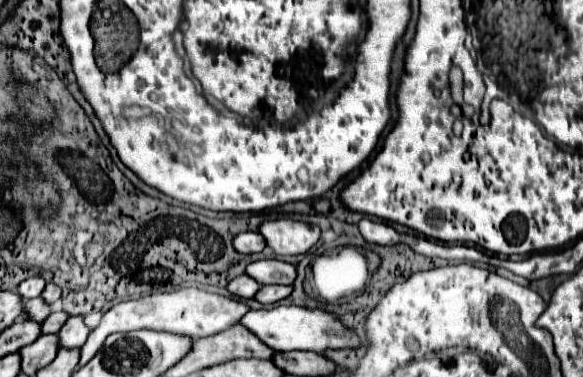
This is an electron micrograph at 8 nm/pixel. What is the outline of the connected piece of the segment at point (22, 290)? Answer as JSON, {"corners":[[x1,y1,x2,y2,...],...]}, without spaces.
{"corners":[[29,278,17,286,17,294,23,300,31,300,31,298,37,298,43,292,43,288,45,288,43,278]]}

